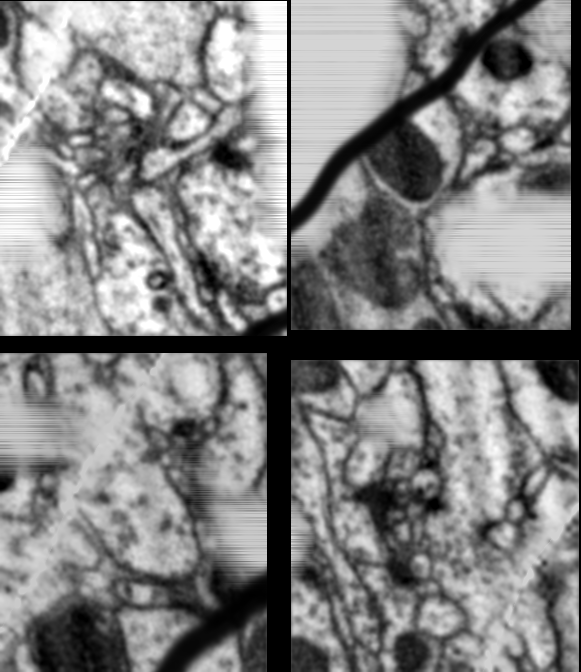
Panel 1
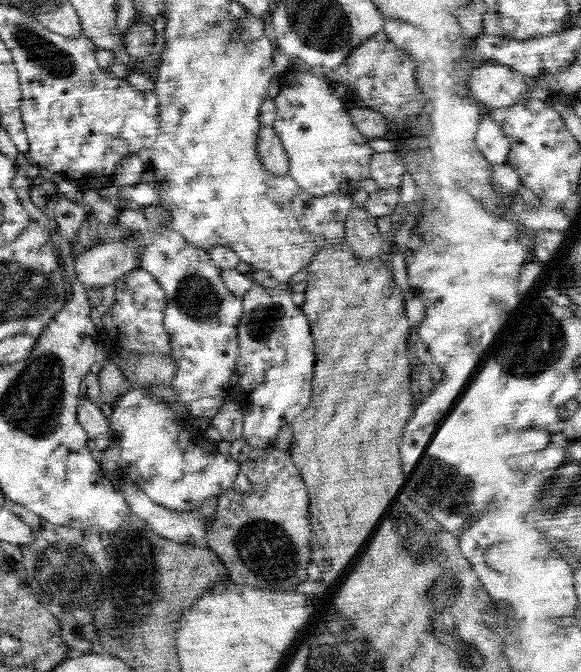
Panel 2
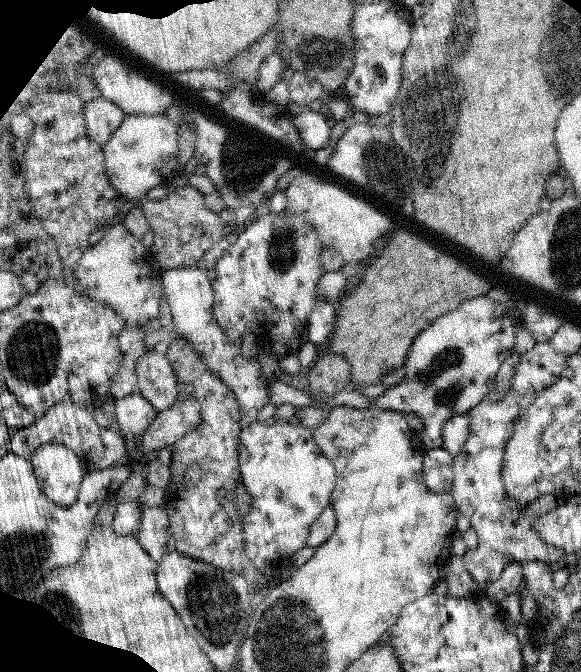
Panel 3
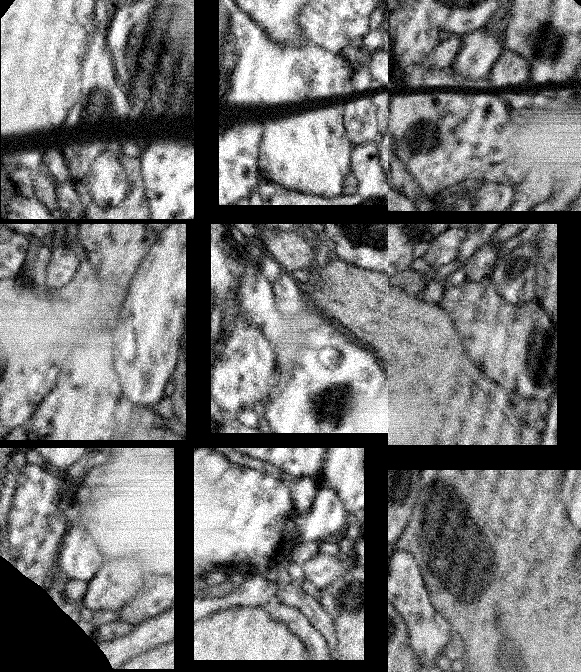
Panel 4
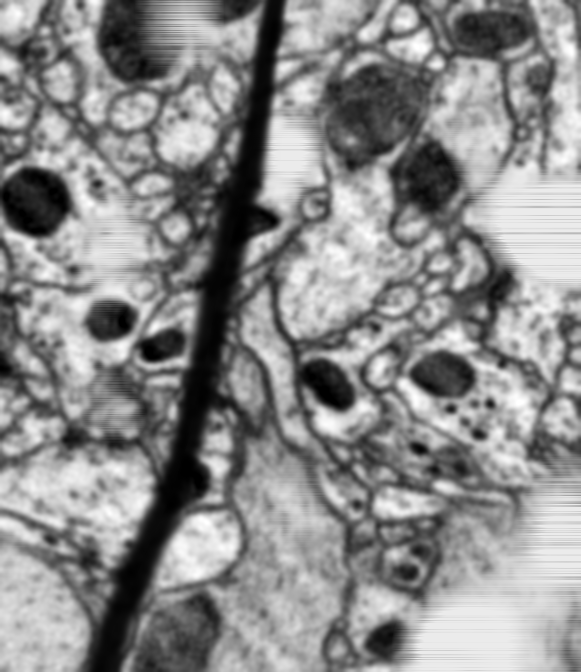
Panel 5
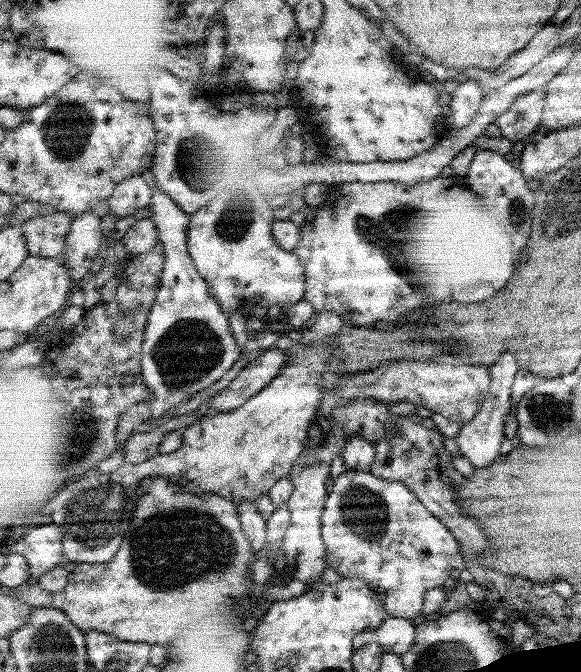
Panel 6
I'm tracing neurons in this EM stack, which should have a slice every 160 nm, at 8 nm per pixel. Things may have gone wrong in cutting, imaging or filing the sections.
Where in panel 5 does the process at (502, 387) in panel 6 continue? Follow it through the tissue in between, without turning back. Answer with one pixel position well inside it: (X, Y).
(397, 503)

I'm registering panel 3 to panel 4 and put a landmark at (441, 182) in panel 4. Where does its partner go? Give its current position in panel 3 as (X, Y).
(531, 388)

